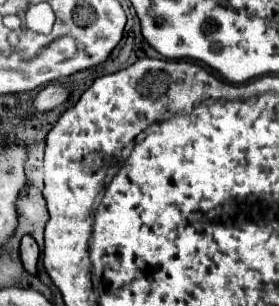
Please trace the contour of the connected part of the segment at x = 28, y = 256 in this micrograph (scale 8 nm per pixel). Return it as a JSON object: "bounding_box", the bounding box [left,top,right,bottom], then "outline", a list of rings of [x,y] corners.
{"bounding_box":[20,236,40,274],"outline":[[[24,236],[20,242],[20,258],[22,258],[24,268],[30,274],[36,274],[38,270],[38,256],[40,256],[40,250],[38,250],[36,240],[32,236]]]}

